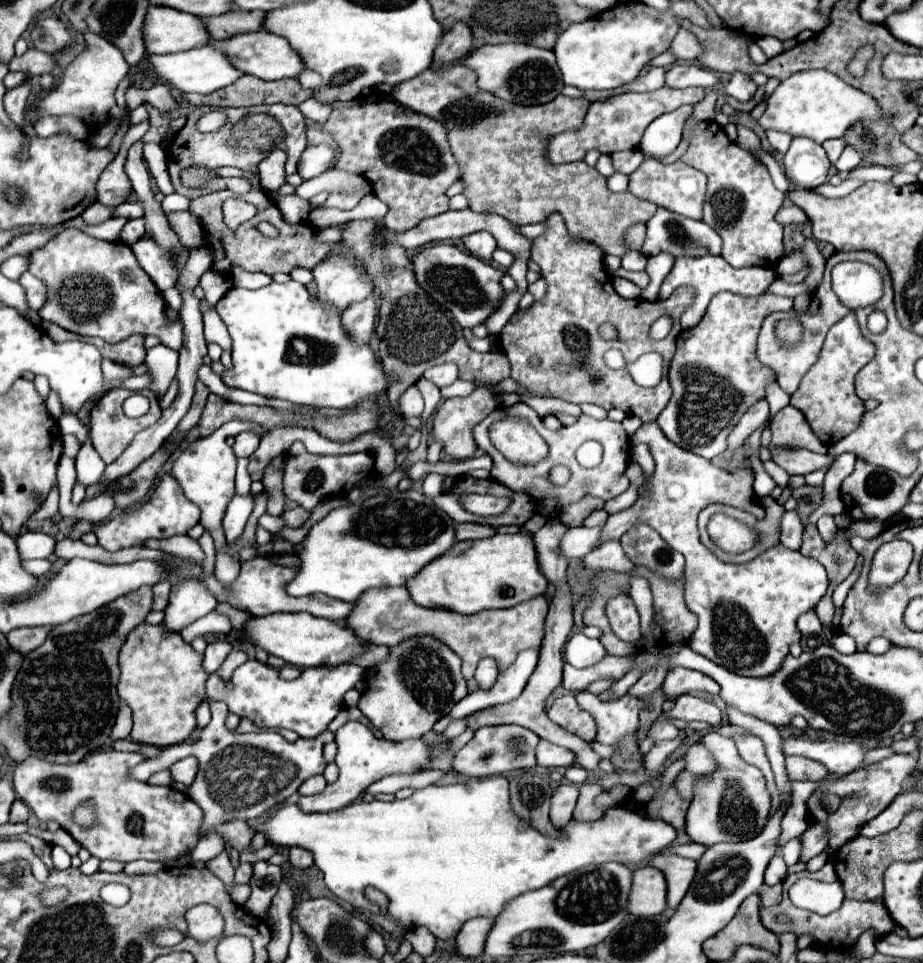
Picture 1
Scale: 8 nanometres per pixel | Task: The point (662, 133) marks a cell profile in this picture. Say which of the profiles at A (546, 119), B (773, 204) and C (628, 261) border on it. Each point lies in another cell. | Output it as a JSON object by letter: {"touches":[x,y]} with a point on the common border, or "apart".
{"A":"apart","B":{"touches":[684,126]},"C":"apart"}

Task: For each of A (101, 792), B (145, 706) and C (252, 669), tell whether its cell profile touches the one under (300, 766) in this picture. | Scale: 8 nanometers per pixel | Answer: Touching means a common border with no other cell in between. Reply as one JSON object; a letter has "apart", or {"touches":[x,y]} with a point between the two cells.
{"A":{"touches":[201,810]},"B":{"touches":[175,744]},"C":{"touches":[221,701]}}

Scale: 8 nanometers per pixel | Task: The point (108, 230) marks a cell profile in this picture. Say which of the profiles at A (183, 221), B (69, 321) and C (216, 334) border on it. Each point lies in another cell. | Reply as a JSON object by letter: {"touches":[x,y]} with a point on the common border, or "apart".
{"A":"apart","B":{"touches":[88,234]},"C":"apart"}

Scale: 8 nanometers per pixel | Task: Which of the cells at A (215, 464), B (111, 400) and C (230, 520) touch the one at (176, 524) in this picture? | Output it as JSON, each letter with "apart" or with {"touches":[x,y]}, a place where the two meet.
{"A":{"touches":[186,495]},"B":"apart","C":"apart"}

